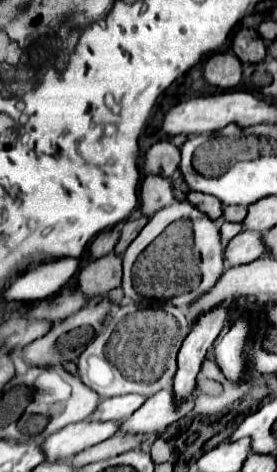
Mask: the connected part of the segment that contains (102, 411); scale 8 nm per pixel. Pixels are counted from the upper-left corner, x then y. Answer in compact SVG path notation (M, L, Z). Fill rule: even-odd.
M125 394L125 396L105 398L105 400L99 402L99 406L95 408L95 414L91 414L89 420L123 422L123 420L129 418L143 402L145 402L145 396L139 396L139 394Z

